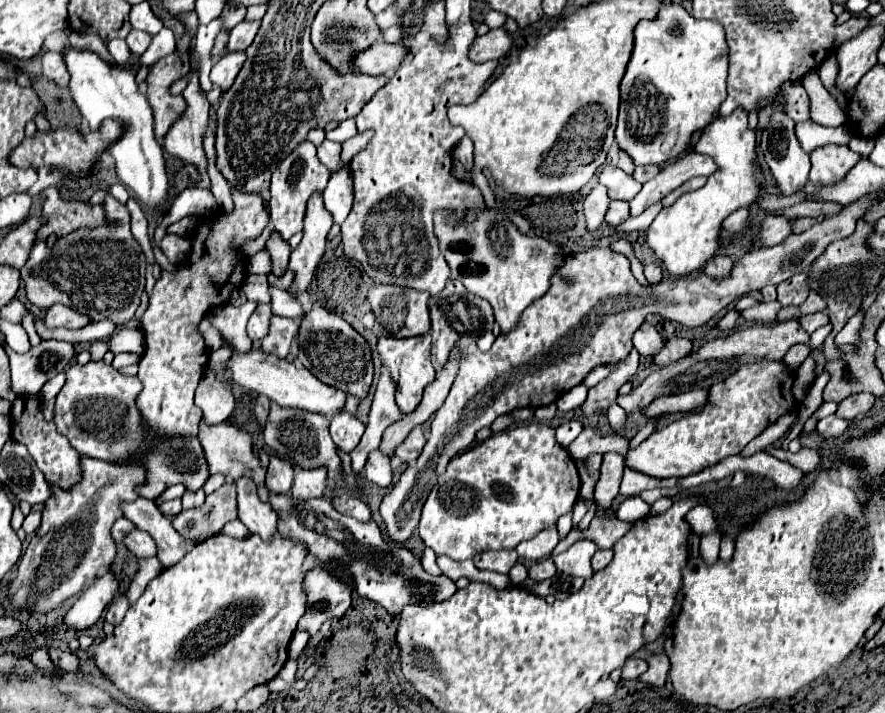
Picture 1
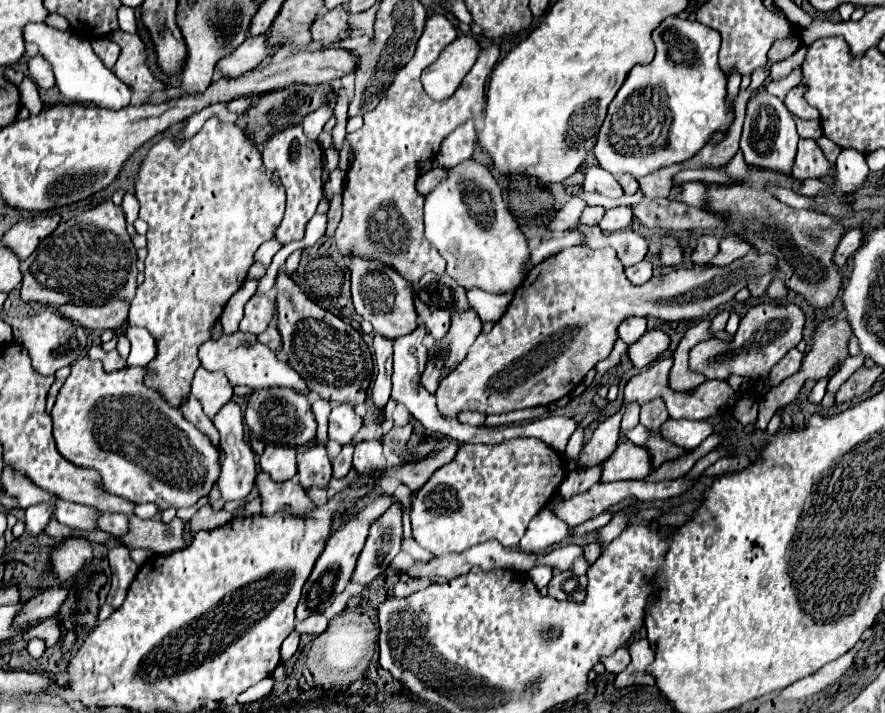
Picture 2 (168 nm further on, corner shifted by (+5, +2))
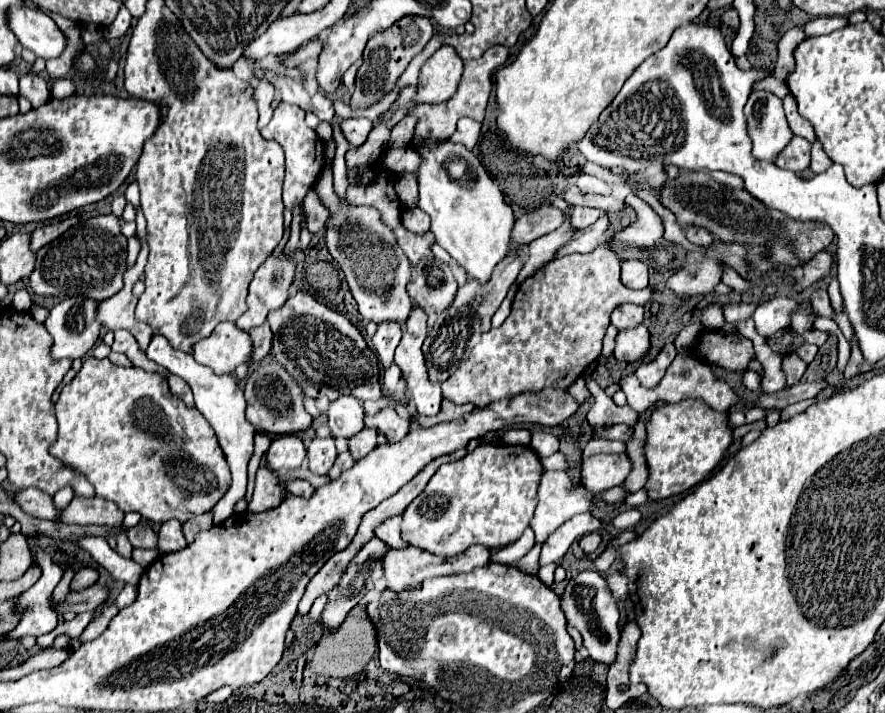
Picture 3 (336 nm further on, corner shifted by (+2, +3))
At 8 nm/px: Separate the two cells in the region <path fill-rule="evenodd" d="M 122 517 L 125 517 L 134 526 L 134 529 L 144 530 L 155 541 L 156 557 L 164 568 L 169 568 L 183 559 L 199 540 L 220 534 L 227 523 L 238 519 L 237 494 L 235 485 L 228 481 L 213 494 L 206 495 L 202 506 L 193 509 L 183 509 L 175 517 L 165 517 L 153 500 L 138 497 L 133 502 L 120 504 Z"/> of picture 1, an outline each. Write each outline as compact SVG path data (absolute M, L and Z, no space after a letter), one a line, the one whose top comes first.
M229 480L213 494L206 495L202 506L183 509L171 519L174 530L193 544L222 533L227 523L238 519L234 483Z
M138 497L133 502L120 504L122 517L134 526L144 530L155 541L156 557L164 568L169 568L183 559L194 544L185 540L172 525L172 519L165 517L153 500Z

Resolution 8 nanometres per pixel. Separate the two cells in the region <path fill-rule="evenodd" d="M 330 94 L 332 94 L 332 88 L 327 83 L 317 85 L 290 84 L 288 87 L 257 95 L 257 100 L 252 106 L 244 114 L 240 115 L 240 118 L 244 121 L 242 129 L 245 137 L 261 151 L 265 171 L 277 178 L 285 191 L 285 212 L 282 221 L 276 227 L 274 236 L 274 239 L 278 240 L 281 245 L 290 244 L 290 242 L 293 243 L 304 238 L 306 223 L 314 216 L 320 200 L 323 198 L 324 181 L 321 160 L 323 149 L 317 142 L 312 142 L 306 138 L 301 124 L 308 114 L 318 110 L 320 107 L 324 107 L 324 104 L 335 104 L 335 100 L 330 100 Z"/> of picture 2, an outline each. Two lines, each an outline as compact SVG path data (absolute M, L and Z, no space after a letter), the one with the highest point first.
M295 83L257 95L257 100L252 106L240 115L244 121L242 129L245 137L259 151L263 151L264 145L276 133L283 132L287 128L298 127L308 114L324 107L324 104L335 104L335 100L330 100L330 94L332 94L332 88L327 83L317 85Z
M301 125L276 133L261 151L265 171L277 178L285 191L285 212L274 236L281 245L304 238L306 223L314 216L323 198L322 152L317 142L306 138Z

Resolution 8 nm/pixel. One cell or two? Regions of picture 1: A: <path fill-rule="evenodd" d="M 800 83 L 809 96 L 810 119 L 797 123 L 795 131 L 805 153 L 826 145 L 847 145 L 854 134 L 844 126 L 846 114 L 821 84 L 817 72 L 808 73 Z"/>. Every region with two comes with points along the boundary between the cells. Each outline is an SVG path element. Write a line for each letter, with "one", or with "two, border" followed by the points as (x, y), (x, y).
A: two, border (810, 119), (827, 126), (843, 125)

